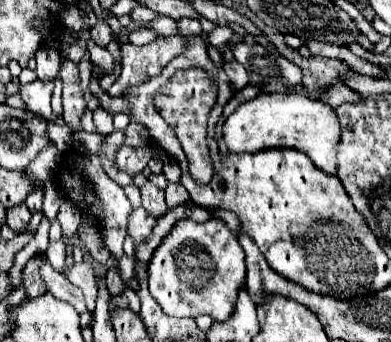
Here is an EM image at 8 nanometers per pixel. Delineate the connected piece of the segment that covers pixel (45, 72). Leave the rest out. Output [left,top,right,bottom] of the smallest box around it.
[34,49,60,81]

